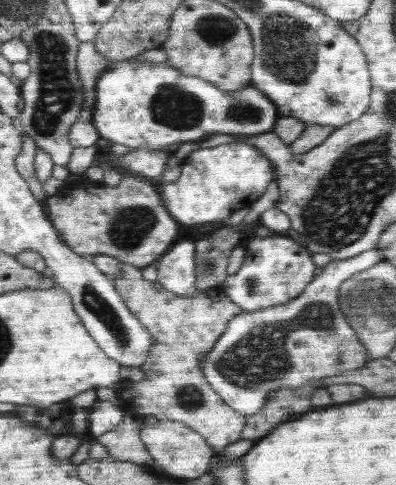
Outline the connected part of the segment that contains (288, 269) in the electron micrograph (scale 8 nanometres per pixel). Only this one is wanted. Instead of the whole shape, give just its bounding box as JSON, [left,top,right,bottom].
[223,231,316,312]

